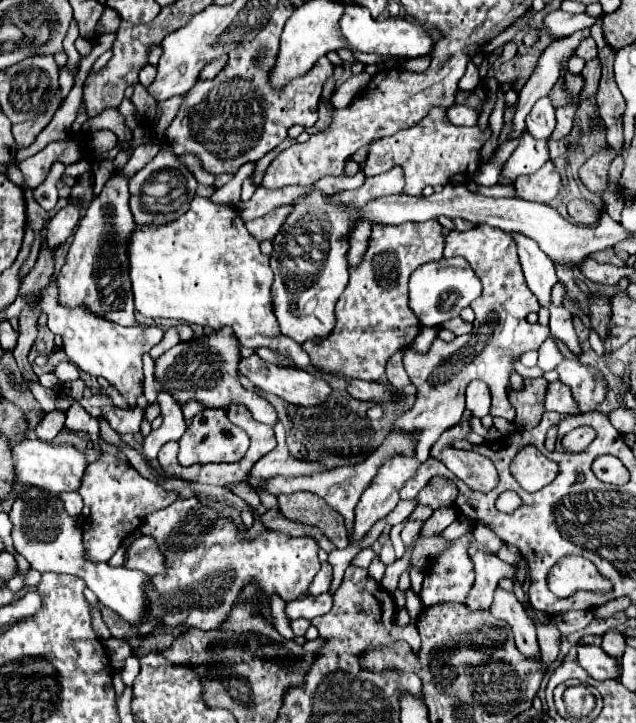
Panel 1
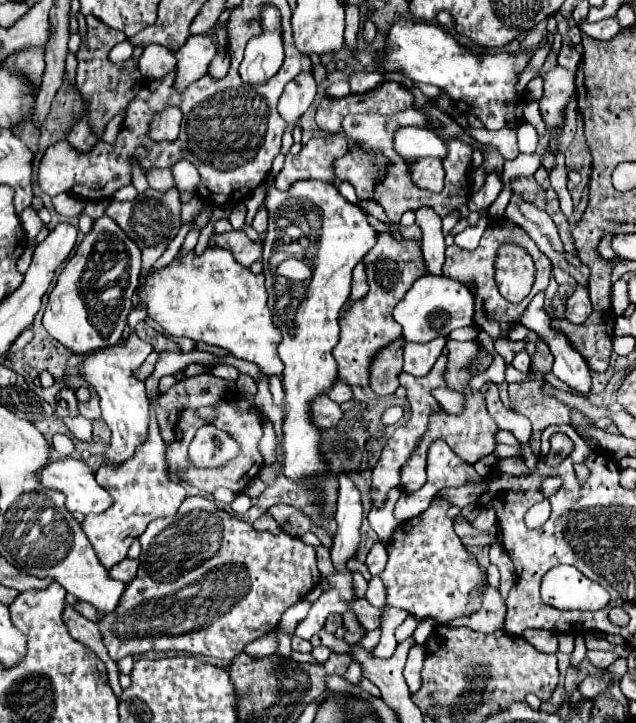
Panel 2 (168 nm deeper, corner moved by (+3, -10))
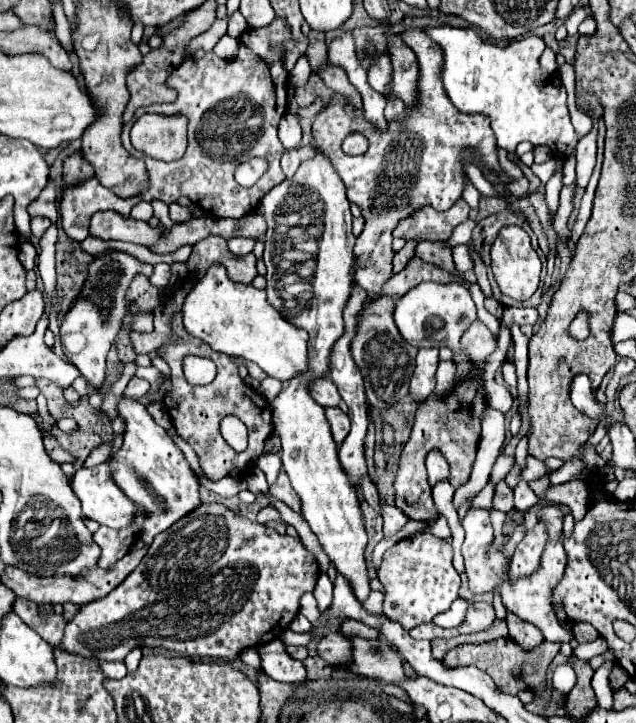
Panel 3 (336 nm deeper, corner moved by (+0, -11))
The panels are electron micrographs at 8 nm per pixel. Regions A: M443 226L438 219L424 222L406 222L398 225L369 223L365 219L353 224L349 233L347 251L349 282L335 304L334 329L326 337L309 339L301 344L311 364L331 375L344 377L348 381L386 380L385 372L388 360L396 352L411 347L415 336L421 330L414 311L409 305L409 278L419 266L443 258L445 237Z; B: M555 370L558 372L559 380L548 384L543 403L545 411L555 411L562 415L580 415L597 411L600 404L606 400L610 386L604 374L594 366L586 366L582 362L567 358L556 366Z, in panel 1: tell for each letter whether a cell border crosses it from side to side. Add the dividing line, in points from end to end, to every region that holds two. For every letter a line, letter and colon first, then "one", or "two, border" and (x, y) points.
A: two, border (372, 224), (365, 252), (355, 266), (349, 267)
B: two, border (558, 381), (561, 381), (569, 389), (576, 408), (581, 412)

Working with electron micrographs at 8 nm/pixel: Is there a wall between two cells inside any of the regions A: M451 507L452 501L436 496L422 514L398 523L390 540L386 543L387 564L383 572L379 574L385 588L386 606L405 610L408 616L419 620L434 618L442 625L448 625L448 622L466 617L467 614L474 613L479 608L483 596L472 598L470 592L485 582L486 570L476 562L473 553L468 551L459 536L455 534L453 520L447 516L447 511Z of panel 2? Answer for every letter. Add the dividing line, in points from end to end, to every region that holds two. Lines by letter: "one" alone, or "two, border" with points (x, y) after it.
A: one

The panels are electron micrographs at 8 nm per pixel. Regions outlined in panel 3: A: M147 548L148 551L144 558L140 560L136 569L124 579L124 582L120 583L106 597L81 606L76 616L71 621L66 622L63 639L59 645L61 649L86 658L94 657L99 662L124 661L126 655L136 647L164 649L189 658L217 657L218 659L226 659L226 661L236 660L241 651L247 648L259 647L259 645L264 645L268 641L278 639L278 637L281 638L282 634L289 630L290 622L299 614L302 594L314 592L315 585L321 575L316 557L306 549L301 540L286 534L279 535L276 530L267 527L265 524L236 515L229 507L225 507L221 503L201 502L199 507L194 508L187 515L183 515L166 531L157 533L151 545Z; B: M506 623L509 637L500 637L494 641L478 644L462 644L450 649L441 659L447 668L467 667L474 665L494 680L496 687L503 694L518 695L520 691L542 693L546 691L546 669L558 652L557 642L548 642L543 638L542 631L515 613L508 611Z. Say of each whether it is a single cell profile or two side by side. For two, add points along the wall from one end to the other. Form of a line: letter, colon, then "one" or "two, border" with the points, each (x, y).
A: one
B: two, border (509, 635), (527, 650), (544, 640)

